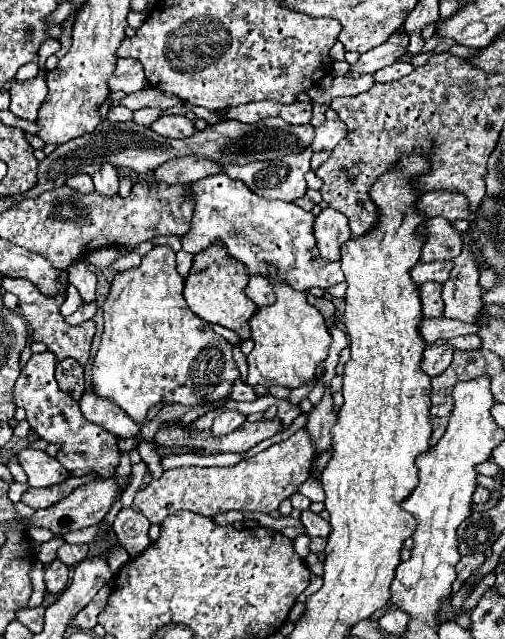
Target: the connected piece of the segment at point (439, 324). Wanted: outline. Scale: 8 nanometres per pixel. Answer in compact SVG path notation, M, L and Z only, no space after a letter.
M430 318L430 320L422 320L420 324L420 334L422 338L432 344L436 340L446 340L446 338L456 338L456 336L464 336L464 334L478 334L478 322L462 322L462 320L454 320L454 318Z

